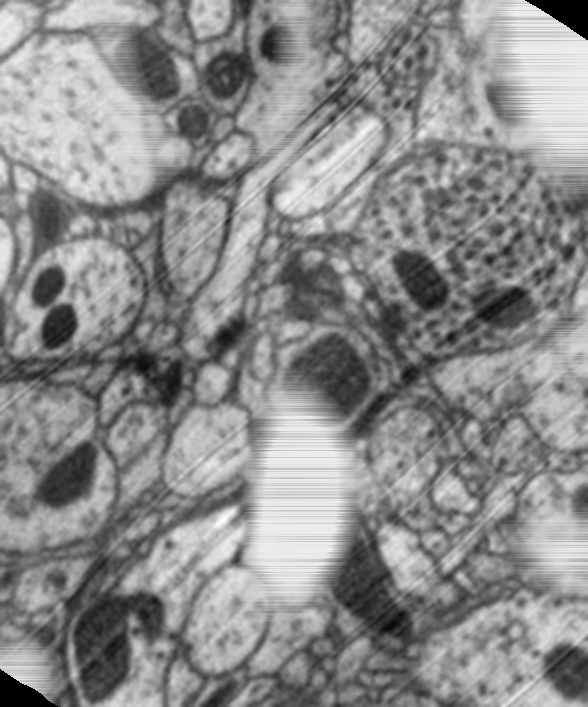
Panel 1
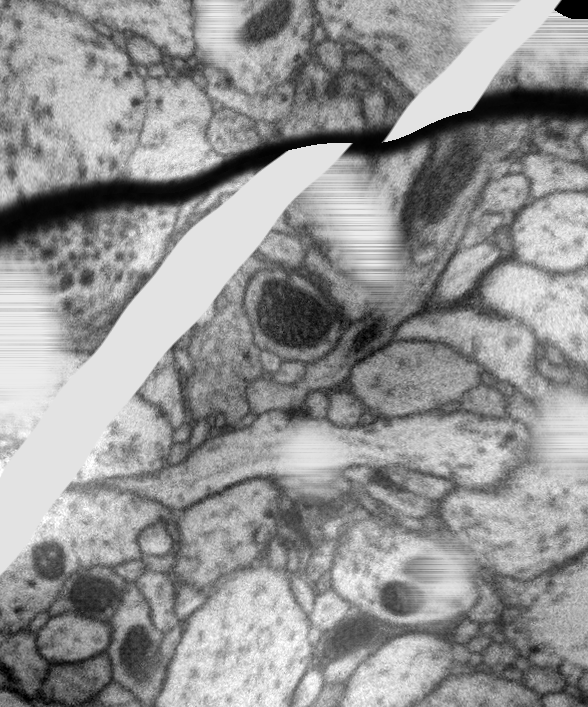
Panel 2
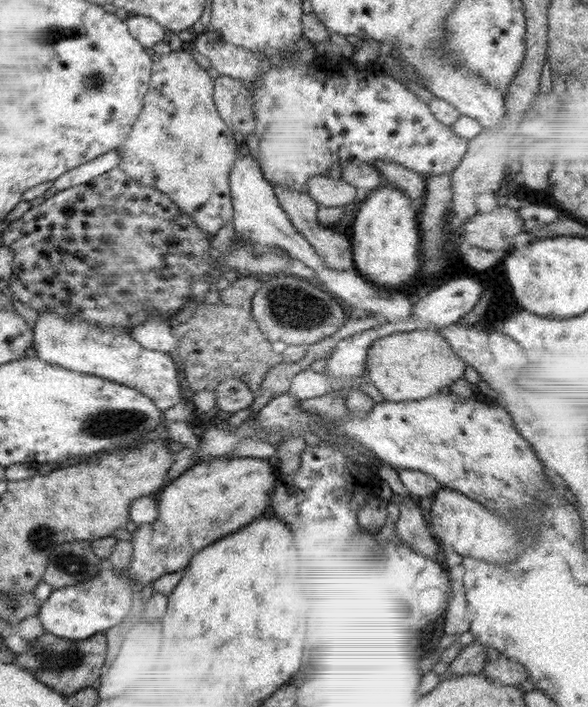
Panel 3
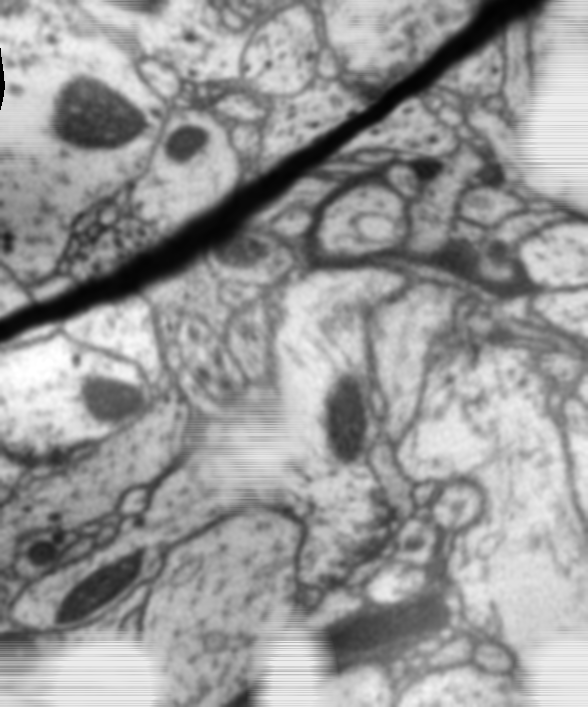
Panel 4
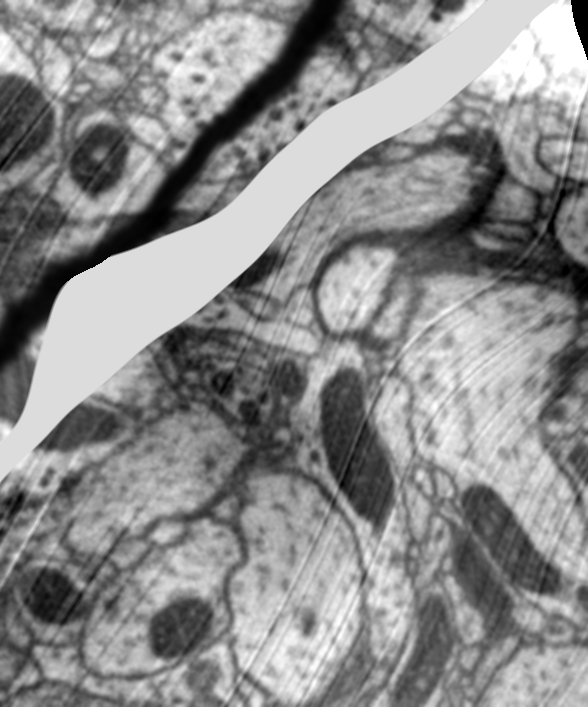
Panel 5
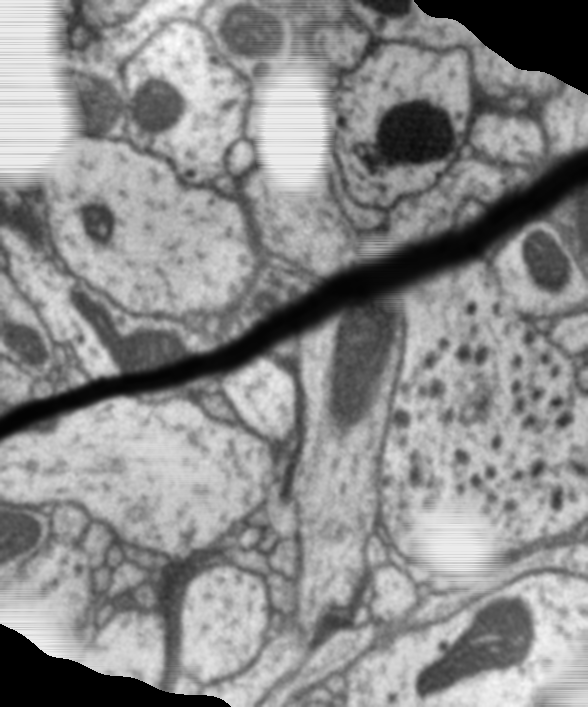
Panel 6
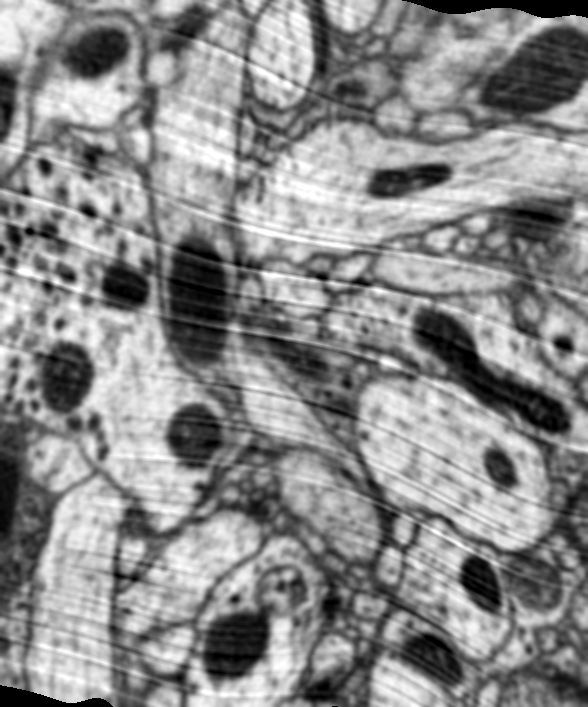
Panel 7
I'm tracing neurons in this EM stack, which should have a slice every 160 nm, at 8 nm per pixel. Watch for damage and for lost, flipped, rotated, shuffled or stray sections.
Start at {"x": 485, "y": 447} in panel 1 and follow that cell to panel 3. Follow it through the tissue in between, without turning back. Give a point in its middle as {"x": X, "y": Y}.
{"x": 334, "y": 251}

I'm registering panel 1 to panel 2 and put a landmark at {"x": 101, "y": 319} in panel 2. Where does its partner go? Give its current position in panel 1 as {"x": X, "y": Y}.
{"x": 382, "y": 212}

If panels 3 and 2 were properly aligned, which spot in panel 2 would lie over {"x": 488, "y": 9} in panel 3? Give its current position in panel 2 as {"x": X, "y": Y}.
{"x": 532, "y": 71}

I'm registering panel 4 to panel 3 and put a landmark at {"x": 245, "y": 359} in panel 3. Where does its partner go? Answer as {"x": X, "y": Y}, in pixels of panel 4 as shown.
{"x": 202, "y": 313}

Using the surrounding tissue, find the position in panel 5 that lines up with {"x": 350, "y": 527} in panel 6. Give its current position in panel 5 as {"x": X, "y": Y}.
{"x": 405, "y": 172}

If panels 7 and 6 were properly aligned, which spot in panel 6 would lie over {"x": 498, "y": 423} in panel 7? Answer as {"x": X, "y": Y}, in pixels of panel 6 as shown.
{"x": 103, "y": 279}

